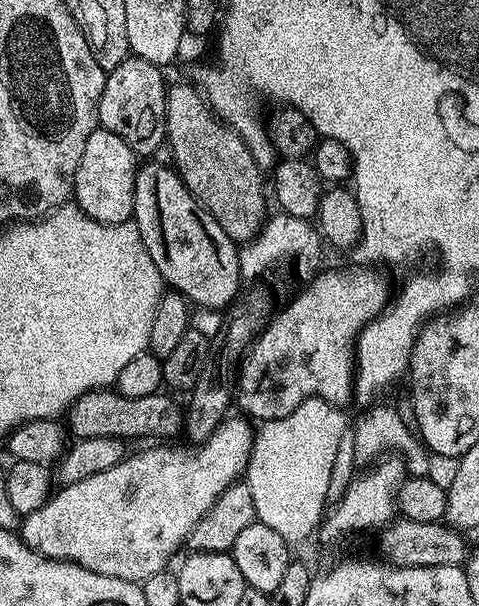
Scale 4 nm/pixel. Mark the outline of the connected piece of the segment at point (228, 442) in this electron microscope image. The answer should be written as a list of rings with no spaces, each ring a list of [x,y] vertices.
[[[228,415],[221,421],[211,437],[198,447],[132,451],[110,470],[101,470],[101,474],[60,487],[37,510],[33,510],[33,514],[22,517],[23,541],[34,552],[40,552],[50,560],[66,560],[81,565],[85,570],[122,580],[141,582],[152,574],[164,571],[170,565],[167,563],[171,555],[186,545],[193,526],[205,518],[209,506],[213,506],[213,502],[225,494],[227,487],[246,473],[255,432],[250,419],[235,415]]]

